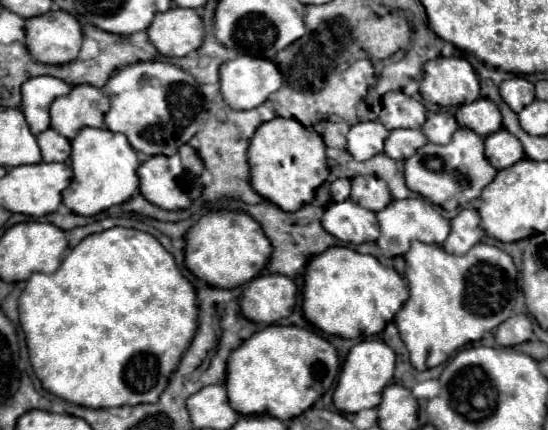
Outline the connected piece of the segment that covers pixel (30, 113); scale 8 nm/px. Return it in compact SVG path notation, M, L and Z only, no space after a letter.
M37 76L37 78L29 78L23 86L21 86L21 94L23 94L23 114L25 120L29 124L29 130L37 136L41 134L45 128L49 128L49 106L55 98L69 94L71 86L65 84L59 78L51 78L51 76Z

